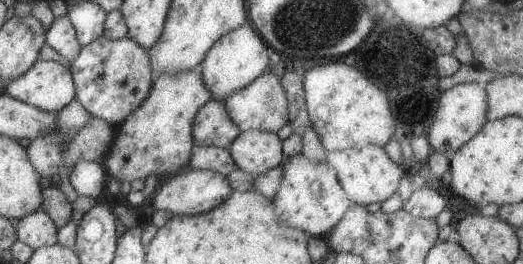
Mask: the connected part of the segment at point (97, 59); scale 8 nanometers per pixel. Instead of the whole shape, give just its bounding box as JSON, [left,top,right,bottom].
[69,36,154,128]

